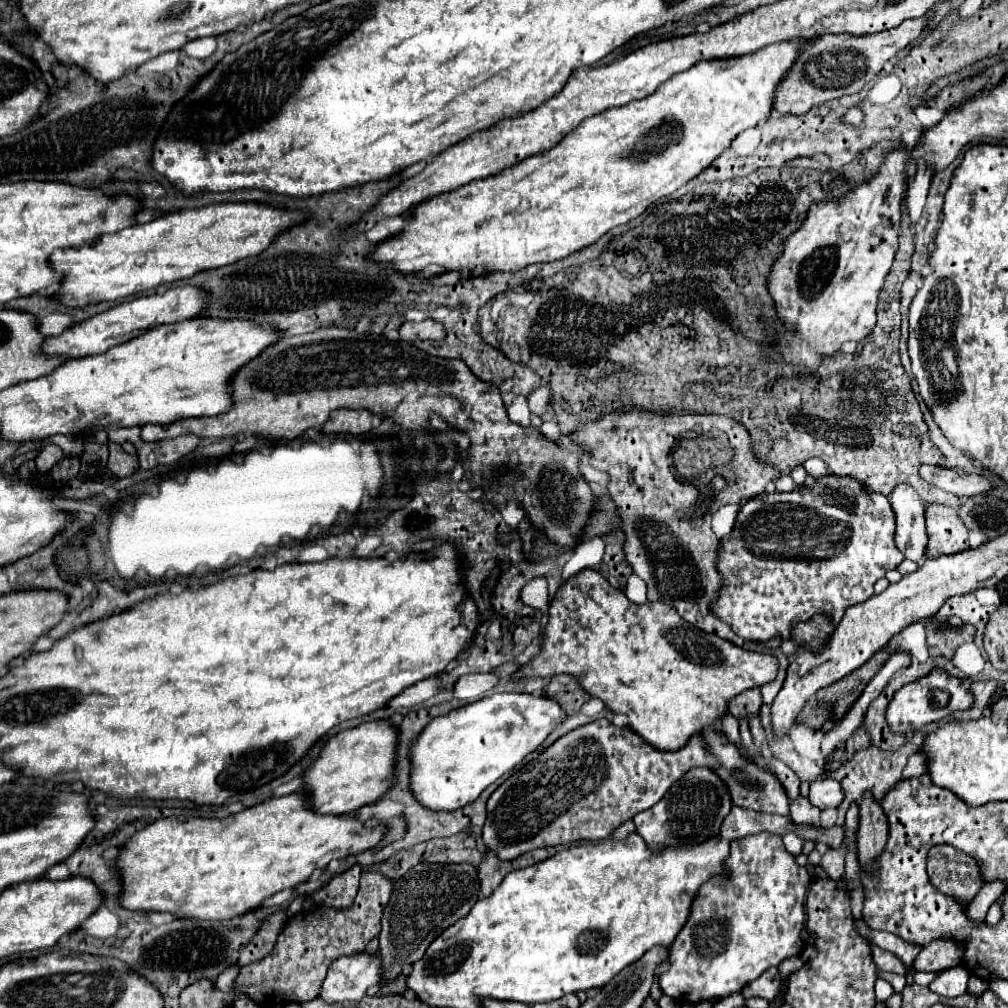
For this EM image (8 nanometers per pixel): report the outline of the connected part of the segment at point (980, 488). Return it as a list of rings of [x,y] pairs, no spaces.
[[[921,465],[919,475],[927,483],[931,483],[931,485],[935,485],[947,493],[953,493],[957,497],[981,495],[981,493],[987,493],[991,489],[991,483],[983,475],[957,473],[953,469],[941,469],[935,465]]]

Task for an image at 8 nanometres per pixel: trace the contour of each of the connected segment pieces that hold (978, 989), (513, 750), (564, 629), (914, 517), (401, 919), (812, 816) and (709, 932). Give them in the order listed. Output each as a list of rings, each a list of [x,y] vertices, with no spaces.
[[[975,975],[969,977],[969,991],[967,991],[967,995],[971,995],[971,997],[979,997],[979,995],[985,993],[987,989],[989,989],[989,981],[985,981],[985,979],[977,979]]]
[[[495,693],[439,715],[425,725],[413,743],[409,743],[409,791],[429,811],[439,813],[461,809],[467,803],[473,803],[481,791],[495,783],[503,773],[511,771],[525,755],[535,751],[547,739],[547,735],[563,723],[565,717],[567,715],[559,703],[543,697],[541,693]]]
[[[583,569],[571,575],[559,587],[547,617],[547,625],[541,633],[539,655],[515,671],[511,679],[553,677],[559,673],[573,675],[591,697],[599,697],[613,713],[627,715],[629,727],[661,751],[681,749],[691,735],[709,727],[717,717],[727,713],[731,697],[745,689],[761,687],[777,675],[775,657],[745,651],[717,635],[705,633],[691,623],[685,623],[685,619],[681,619],[667,603],[631,603],[621,589],[613,587],[595,569]]]
[[[899,483],[893,495],[889,495],[889,501],[897,517],[897,533],[925,533],[923,503],[913,487]]]
[[[419,863],[409,869],[399,881],[393,883],[393,895],[381,917],[379,935],[379,959],[381,959],[381,981],[389,985],[401,975],[403,963],[419,961],[427,947],[455,921],[465,917],[479,897],[477,871],[469,863]]]
[[[797,797],[795,801],[791,801],[791,819],[795,821],[795,823],[819,823],[819,809],[815,807],[815,805],[811,805],[809,803],[809,799],[807,797]]]
[[[771,833],[743,837],[731,845],[731,855],[725,861],[725,867],[729,871],[727,877],[711,879],[699,889],[685,927],[669,947],[669,971],[659,975],[663,993],[673,997],[677,1003],[699,1003],[729,997],[755,981],[765,969],[803,951],[803,903],[811,885],[811,875],[805,867],[795,863],[795,857],[783,847],[783,841]]]

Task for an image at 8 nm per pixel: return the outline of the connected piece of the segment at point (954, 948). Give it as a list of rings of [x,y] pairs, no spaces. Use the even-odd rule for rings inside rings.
[[[937,939],[931,945],[925,945],[915,959],[917,971],[943,971],[953,965],[961,965],[961,947],[951,939]]]

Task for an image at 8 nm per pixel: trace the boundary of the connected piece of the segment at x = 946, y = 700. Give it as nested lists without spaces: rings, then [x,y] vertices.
[[[931,671],[927,677],[917,679],[905,687],[901,687],[893,701],[887,707],[887,721],[893,733],[909,733],[917,731],[927,723],[943,719],[953,711],[963,711],[973,705],[973,695],[969,689],[961,687],[961,679],[945,673],[945,671]]]

